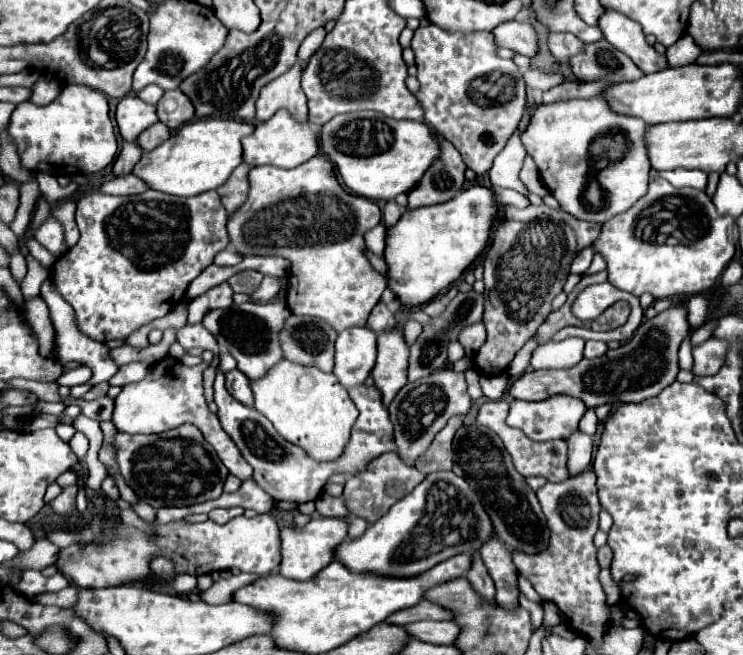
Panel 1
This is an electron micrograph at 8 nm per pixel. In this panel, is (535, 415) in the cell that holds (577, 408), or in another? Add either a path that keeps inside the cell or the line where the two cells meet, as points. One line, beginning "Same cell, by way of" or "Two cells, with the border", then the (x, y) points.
Same cell, by way of (545, 426)

